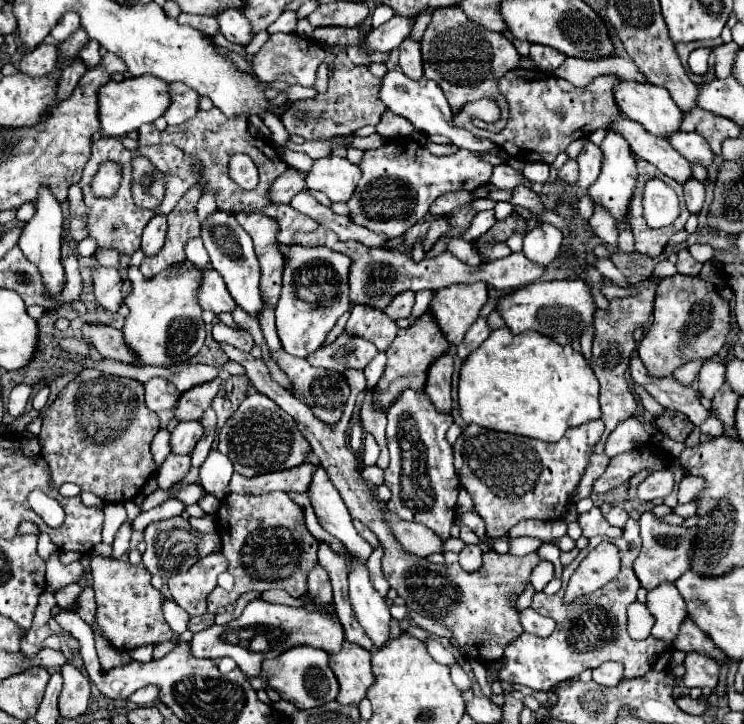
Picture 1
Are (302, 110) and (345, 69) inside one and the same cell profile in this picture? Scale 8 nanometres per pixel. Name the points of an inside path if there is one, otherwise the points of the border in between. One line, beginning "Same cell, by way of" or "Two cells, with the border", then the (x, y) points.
Same cell, by way of (319, 107)

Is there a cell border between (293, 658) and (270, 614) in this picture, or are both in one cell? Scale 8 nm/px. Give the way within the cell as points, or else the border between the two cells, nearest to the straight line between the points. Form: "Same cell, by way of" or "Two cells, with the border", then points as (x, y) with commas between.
Two cells, with the border (261, 675), (263, 660), (271, 661), (280, 653), (294, 648), (296, 645), (311, 645), (315, 648), (322, 648), (329, 654)

